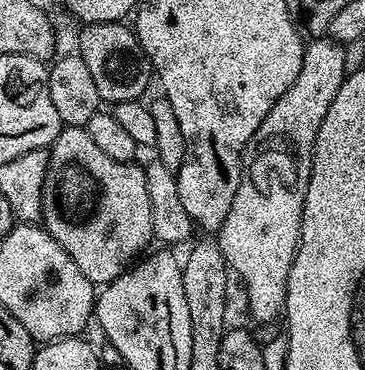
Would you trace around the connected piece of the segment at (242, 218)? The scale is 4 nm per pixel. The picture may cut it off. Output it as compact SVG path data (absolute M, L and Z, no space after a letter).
M330 39L306 42L301 71L293 79L293 87L273 103L273 111L265 115L243 151L241 183L225 223L217 231L228 270L243 280L247 309L252 319L263 325L278 317L280 320L287 304L287 280L299 250L303 204L311 178L311 153L321 119L325 119L333 95L337 95L348 75L343 48L340 42Z

